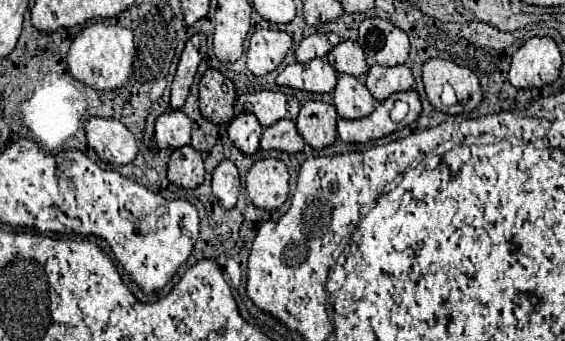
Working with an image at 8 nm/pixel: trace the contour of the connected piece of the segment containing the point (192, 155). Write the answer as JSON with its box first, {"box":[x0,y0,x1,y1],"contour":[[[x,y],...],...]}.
{"box":[169,146,203,188],"contour":[[[193,146],[175,148],[169,160],[169,180],[181,188],[195,188],[203,182],[203,158]]]}

